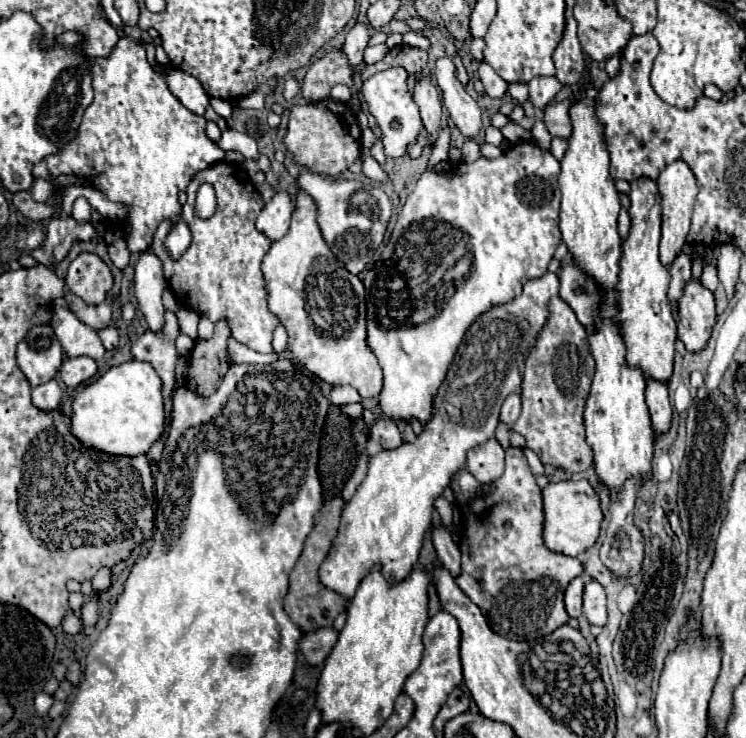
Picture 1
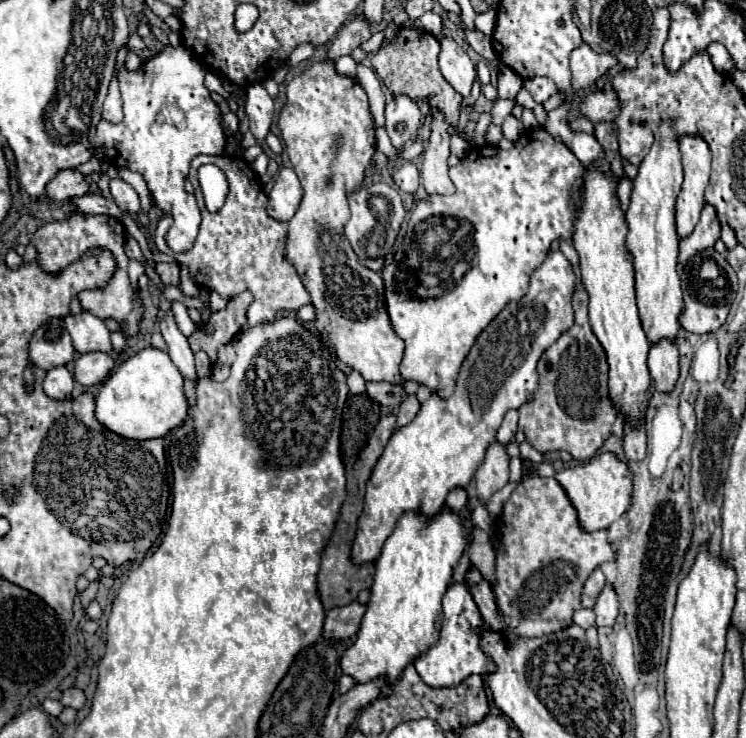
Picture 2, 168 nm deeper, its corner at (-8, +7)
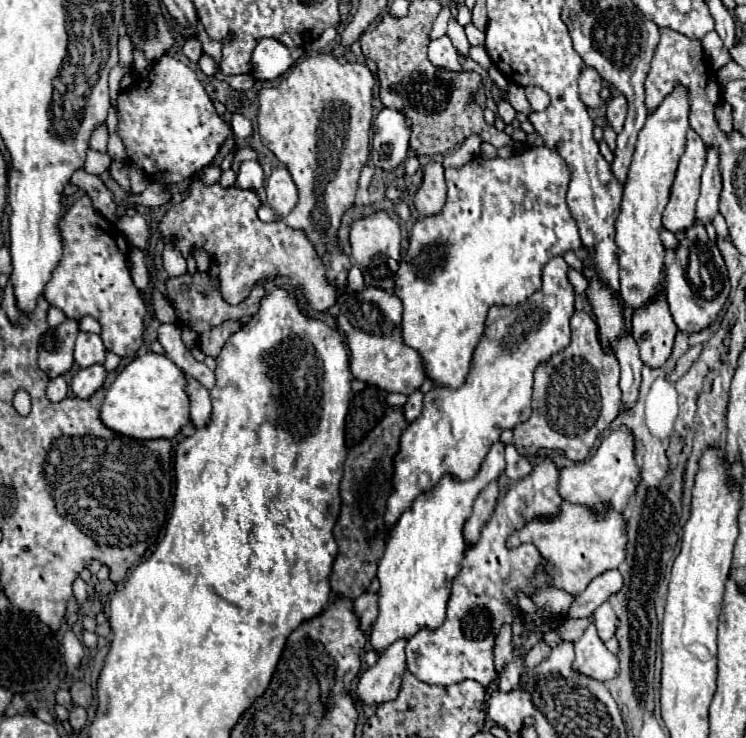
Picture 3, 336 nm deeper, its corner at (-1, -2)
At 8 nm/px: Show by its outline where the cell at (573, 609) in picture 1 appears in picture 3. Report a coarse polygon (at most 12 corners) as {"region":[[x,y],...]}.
{"region":[[618,570],[596,576],[570,606],[570,618],[592,612],[622,588]]}

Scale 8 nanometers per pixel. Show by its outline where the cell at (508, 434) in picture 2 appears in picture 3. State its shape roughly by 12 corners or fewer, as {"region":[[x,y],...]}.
{"region":[[504,472],[442,478],[392,526],[378,564],[380,654],[442,626],[472,502]]}

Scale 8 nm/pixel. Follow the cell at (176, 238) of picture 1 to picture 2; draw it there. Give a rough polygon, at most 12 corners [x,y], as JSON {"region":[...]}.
{"region":[[171,45],[121,69],[125,119],[93,147],[139,171],[175,219],[179,251],[201,223],[191,159],[223,155],[201,63]]}

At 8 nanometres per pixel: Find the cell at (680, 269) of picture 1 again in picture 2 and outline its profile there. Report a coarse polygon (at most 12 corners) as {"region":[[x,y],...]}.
{"region":[[705,205],[693,233],[679,243],[679,263],[713,247],[721,225]]}

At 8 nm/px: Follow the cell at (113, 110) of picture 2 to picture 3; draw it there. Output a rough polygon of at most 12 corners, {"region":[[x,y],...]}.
{"region":[[106,124],[90,136],[90,150],[106,152],[108,128]]}

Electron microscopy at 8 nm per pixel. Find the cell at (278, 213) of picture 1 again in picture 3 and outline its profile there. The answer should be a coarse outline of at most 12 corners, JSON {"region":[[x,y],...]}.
{"region":[[276,168],[266,182],[266,200],[278,218],[298,202],[286,168]]}

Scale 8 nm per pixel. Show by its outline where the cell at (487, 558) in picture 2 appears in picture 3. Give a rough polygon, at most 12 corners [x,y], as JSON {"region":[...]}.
{"region":[[502,624],[496,646],[494,664],[500,674],[512,654],[510,626]]}

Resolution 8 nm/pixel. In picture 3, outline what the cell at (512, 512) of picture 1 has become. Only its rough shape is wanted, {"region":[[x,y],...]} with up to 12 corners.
{"region":[[564,500],[512,532],[552,588],[576,596],[626,556],[626,526]]}

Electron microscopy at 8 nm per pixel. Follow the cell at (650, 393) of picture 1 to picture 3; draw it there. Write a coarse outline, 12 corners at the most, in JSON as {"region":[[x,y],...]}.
{"region":[[664,294],[632,316],[648,368],[666,364],[676,332]]}

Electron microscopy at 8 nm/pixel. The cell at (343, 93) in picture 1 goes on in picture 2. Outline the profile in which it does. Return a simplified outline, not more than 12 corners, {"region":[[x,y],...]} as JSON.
{"region":[[385,31],[373,33],[369,41],[365,41],[361,47],[369,53],[383,45]]}

